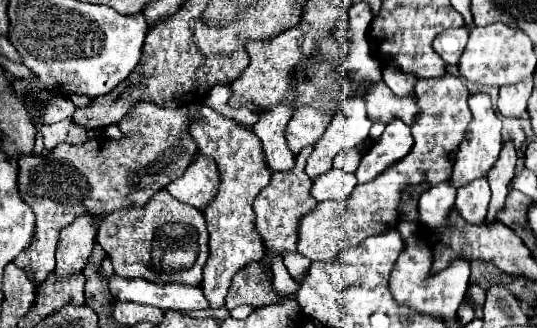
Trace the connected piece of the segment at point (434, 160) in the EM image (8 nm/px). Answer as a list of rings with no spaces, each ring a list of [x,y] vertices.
[[[446,72],[440,78],[418,78],[414,94],[418,98],[422,114],[420,120],[412,124],[414,146],[410,154],[392,164],[390,168],[386,168],[372,182],[358,184],[350,198],[318,202],[318,206],[312,212],[300,218],[296,250],[308,260],[332,262],[336,258],[336,252],[340,252],[344,246],[356,246],[368,236],[388,232],[390,228],[384,226],[392,224],[396,226],[400,220],[396,208],[400,204],[402,192],[424,183],[434,186],[450,178],[452,174],[450,152],[458,148],[460,140],[464,138],[464,128],[468,126],[468,120],[472,120],[468,108],[468,88],[460,78]]]

